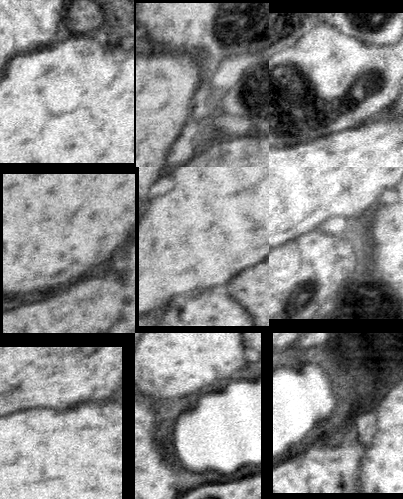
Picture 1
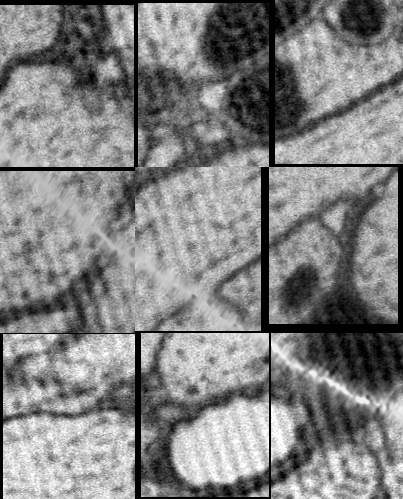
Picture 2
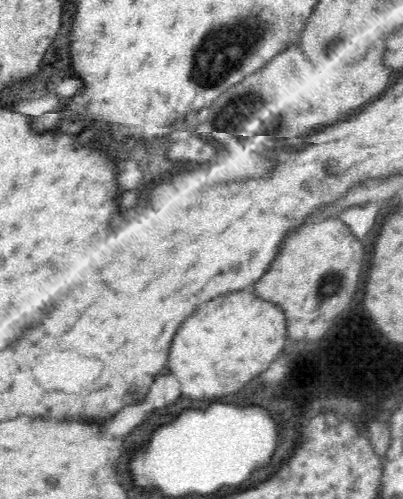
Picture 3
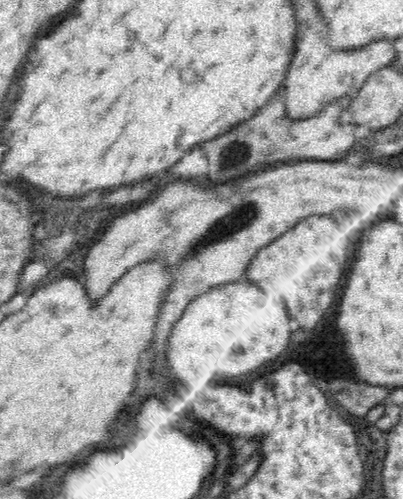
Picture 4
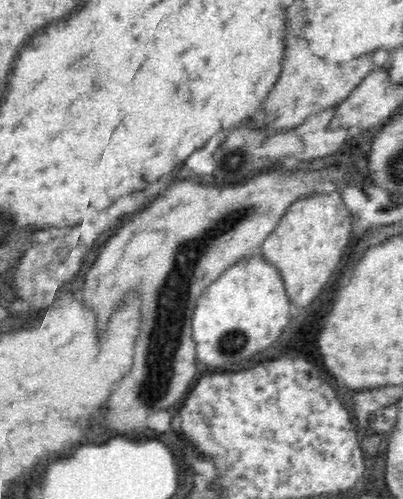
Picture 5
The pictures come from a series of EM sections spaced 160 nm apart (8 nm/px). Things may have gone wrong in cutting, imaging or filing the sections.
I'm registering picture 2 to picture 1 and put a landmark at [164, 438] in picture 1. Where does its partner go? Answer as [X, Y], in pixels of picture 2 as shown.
[184, 439]

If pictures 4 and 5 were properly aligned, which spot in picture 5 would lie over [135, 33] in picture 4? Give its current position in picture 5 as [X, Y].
[137, 38]

